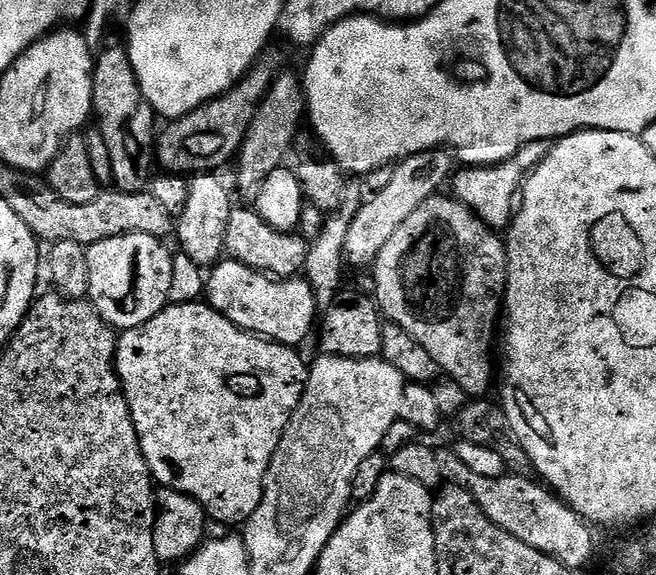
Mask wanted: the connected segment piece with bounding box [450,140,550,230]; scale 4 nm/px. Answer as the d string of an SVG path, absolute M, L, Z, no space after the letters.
M535 140L526 146L522 146L518 150L518 154L514 154L508 160L503 160L500 164L461 167L459 171L451 177L450 188L453 188L451 191L454 193L455 199L462 201L473 214L475 214L478 218L482 218L482 222L486 222L489 228L493 230L507 229L509 225L511 225L514 209L518 204L518 193L521 191L522 185L528 173L544 161L545 156L548 154L549 147L549 141Z

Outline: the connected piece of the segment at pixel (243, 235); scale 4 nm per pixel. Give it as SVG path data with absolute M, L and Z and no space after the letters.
M233 207L230 214L230 226L227 227L224 251L229 257L246 266L277 278L296 278L305 271L308 263L309 241L296 232L283 232L270 226L260 217L255 207Z

